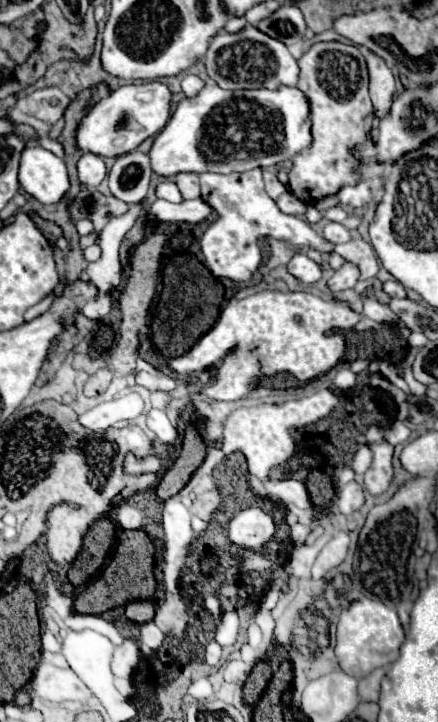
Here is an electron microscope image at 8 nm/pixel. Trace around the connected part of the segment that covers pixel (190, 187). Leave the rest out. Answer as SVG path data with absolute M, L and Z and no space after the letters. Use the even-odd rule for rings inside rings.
M178 173L174 177L174 183L178 185L184 199L198 199L200 197L200 183L198 173Z

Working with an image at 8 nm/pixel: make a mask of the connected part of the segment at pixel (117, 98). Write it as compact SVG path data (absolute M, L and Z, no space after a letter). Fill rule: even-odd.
M148 81L140 85L124 85L104 97L92 107L92 111L80 121L76 141L82 151L92 151L102 157L118 157L134 151L144 139L162 131L170 119L172 91L160 81Z

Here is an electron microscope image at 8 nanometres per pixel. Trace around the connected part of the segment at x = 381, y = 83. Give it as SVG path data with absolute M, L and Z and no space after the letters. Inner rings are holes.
M374 53L366 55L366 63L370 71L370 97L374 103L374 115L384 117L394 97L394 73L386 61Z

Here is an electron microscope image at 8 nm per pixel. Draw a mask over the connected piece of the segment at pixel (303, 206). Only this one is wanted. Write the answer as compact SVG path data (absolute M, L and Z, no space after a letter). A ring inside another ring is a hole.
M284 193L276 199L276 205L280 207L282 213L288 213L288 215L296 215L296 217L302 217L308 209L308 203L300 201L298 197L294 197L292 193Z

